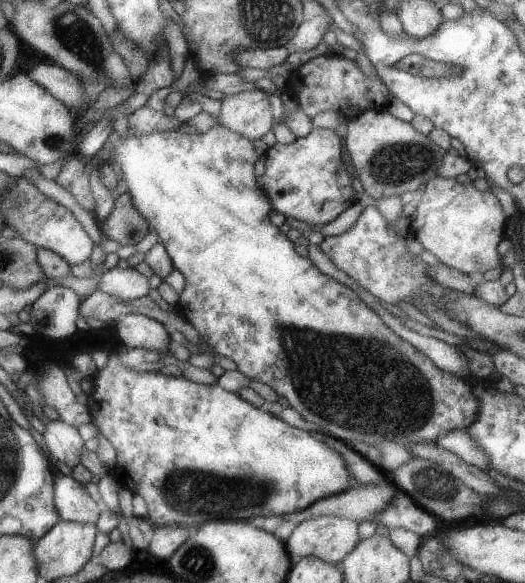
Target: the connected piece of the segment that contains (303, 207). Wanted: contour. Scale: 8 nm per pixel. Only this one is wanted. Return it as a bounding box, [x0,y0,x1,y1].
[255,127,356,229]

